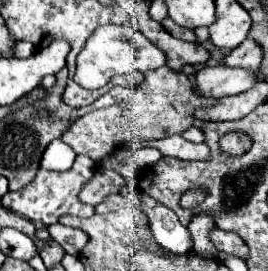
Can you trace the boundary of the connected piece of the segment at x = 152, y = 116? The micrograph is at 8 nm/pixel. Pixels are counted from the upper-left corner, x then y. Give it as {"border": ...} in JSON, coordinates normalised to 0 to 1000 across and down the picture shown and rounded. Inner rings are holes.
{"border":[[[601,244],[586,258],[541,266],[526,317],[496,325],[489,362],[474,362],[466,376],[407,399],[369,399],[302,428],[257,472],[257,494],[235,494],[235,517],[287,568],[332,576],[340,590],[369,598],[377,583],[414,568],[414,554],[451,546],[466,517],[519,509],[519,502],[534,517],[556,517],[556,509],[608,509],[608,502],[690,487],[705,465],[720,465],[720,406],[735,391],[787,391],[787,384],[802,384],[802,369],[772,369],[720,347],[690,273]]]}

